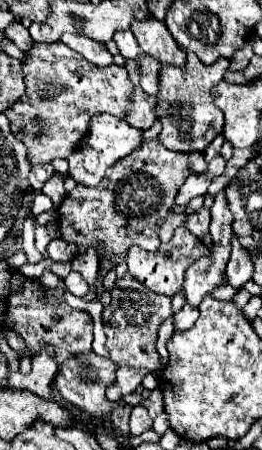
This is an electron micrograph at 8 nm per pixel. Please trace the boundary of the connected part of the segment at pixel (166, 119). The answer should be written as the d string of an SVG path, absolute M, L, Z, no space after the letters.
M191 51L187 53L187 63L183 69L173 65L161 67L155 113L163 125L159 139L165 143L165 147L173 151L203 151L213 137L223 131L223 113L213 103L211 89L223 79L227 69L227 59L217 59L213 65L203 65Z

